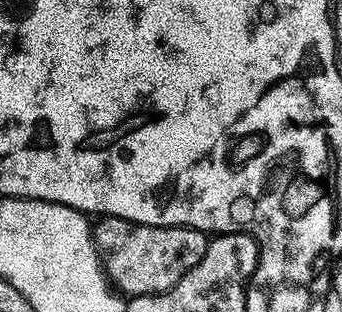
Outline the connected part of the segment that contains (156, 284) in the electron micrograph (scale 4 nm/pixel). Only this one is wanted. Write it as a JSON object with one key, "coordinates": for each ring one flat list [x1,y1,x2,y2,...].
{"coordinates":[[109,216,99,217,93,223,92,235,94,247,98,250,98,257,111,287,126,296,159,294,175,286,192,267,200,264,208,241,207,235,202,231,190,230,186,226,140,226,136,222]]}

